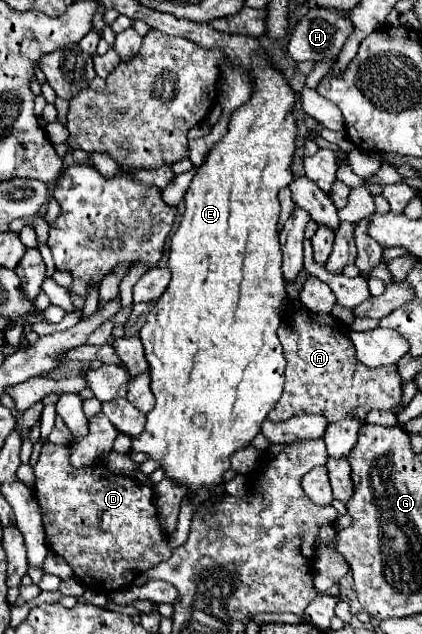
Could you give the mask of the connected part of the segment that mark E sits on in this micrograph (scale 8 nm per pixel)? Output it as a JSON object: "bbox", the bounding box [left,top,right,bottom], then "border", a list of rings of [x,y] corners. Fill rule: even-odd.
{"bbox":[131,59,297,489],"border":[[[255,59],[255,83],[253,83],[253,93],[251,99],[237,107],[227,125],[225,137],[213,145],[213,149],[207,153],[203,165],[195,171],[195,177],[185,193],[185,203],[187,209],[183,213],[183,221],[179,223],[179,229],[171,237],[171,251],[169,251],[169,269],[171,269],[171,283],[167,285],[165,293],[155,301],[153,309],[147,313],[147,323],[141,329],[141,341],[145,347],[145,355],[149,361],[149,375],[151,375],[151,391],[157,399],[155,407],[151,413],[147,413],[147,425],[145,431],[137,437],[131,437],[131,451],[136,453],[147,453],[153,459],[159,459],[167,477],[175,479],[177,483],[185,485],[187,489],[199,489],[199,487],[215,487],[223,483],[223,473],[231,467],[229,455],[235,453],[237,449],[243,449],[249,445],[249,441],[259,433],[261,421],[267,417],[267,413],[273,409],[273,405],[281,397],[281,389],[285,383],[285,357],[281,351],[281,343],[277,337],[277,329],[281,325],[281,313],[285,311],[285,281],[281,275],[281,247],[279,247],[279,191],[285,189],[293,181],[291,165],[295,157],[295,137],[297,137],[297,123],[295,123],[295,91],[289,85],[289,79],[273,65],[273,63],[263,63],[263,59]]]}

